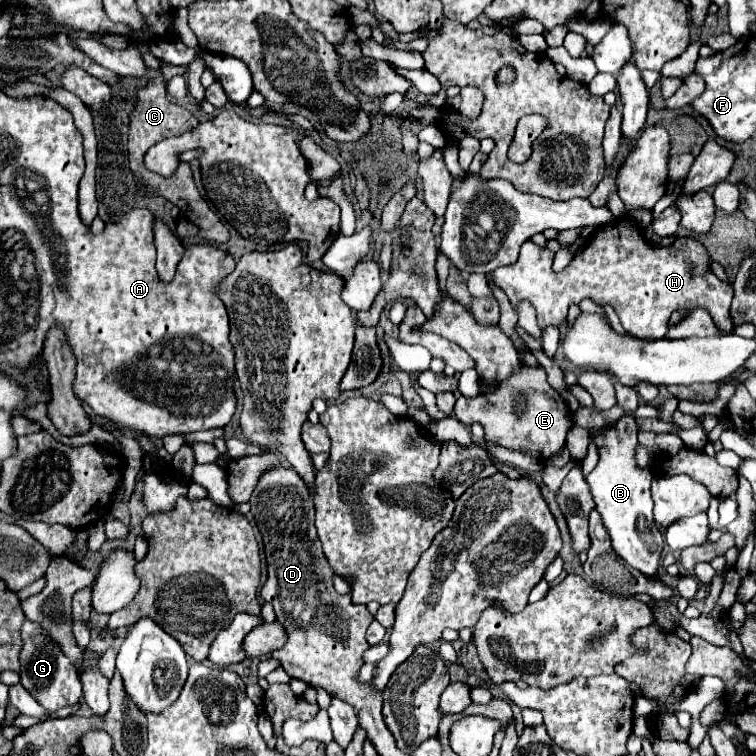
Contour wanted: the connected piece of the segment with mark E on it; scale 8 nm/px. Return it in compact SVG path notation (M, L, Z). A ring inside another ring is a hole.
M519 346L521 372L513 372L513 376L509 376L509 380L505 380L505 384L501 384L501 388L495 392L477 394L475 398L461 396L455 402L453 414L465 426L481 424L487 444L519 450L537 458L539 462L545 462L557 454L559 448L563 448L565 436L569 432L569 408L565 406L563 398L547 384L545 374L539 374L539 368L543 366L525 364L523 350L525 346ZM517 396L525 396L527 400L527 408L523 412L517 408Z

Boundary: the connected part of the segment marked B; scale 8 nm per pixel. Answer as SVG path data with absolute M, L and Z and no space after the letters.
M623 416L615 426L593 432L595 444L599 448L601 460L597 468L585 476L591 486L593 498L597 502L597 510L603 516L603 522L611 534L613 550L617 556L625 560L631 568L639 570L649 578L657 578L661 550L663 550L663 534L659 526L653 522L653 500L651 500L651 470L643 470L635 462L635 446L637 446L637 424L631 416Z

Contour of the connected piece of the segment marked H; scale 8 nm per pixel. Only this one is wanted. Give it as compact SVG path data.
M625 216L613 224L597 228L585 248L581 248L571 264L561 272L553 272L553 252L549 248L539 248L527 240L521 246L521 254L515 264L501 266L491 274L495 284L505 290L513 306L521 300L529 300L535 306L541 328L549 324L565 324L569 304L579 304L583 298L591 298L599 306L611 304L621 318L625 332L637 338L655 340L667 334L673 310L691 312L695 308L705 308L721 330L733 326L727 314L733 288L709 270L709 262L705 246L697 240L679 238L667 248L653 246L643 240L637 224Z

